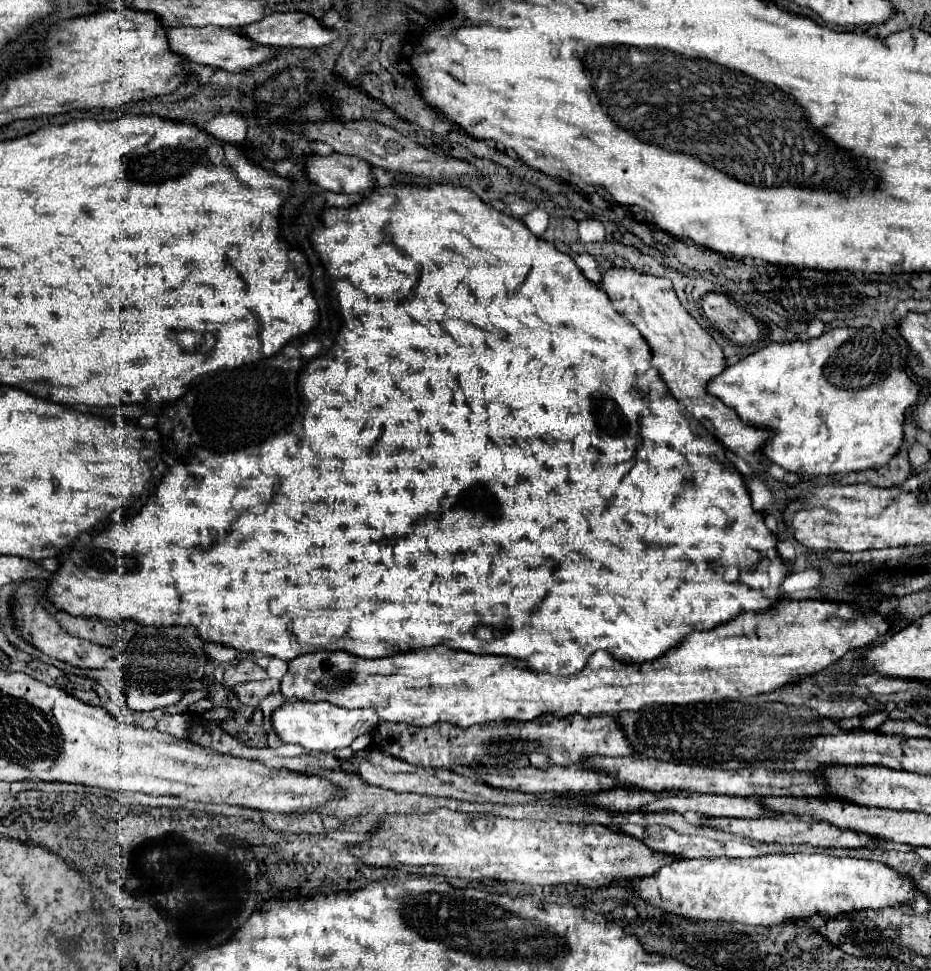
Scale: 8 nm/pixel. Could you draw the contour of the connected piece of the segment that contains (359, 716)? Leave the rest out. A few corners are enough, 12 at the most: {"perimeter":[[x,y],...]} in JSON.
{"perimeter":[[290,701],[272,713],[282,743],[332,753],[372,733],[372,709]]}

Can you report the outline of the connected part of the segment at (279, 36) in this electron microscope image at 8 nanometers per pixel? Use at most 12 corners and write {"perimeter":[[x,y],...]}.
{"perimeter":[[304,11],[270,13],[242,35],[268,47],[338,37]]}

